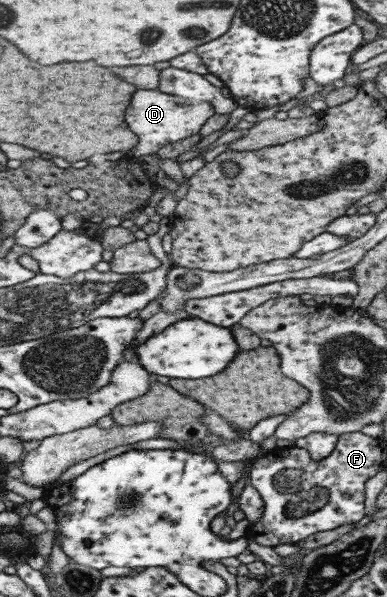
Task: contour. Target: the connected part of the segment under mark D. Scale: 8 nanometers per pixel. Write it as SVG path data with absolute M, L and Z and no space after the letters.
M139 89L133 93L131 105L127 107L127 113L125 113L125 121L127 121L129 129L139 139L139 143L135 145L135 151L131 151L131 153L148 156L167 143L175 143L175 141L181 141L181 139L195 135L203 127L203 123L214 113L213 106L207 101L178 105L173 101L173 97L167 93L159 92L159 90Z

